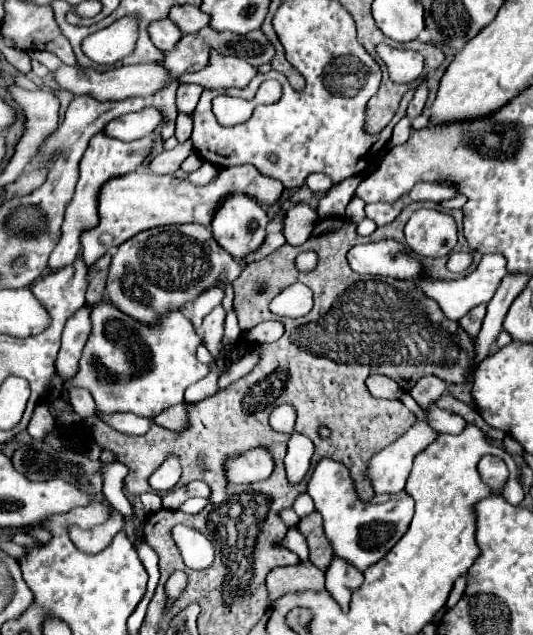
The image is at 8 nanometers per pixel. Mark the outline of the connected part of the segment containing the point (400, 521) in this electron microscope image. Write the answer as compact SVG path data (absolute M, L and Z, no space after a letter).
M328 457L320 459L316 465L308 481L308 491L310 489L316 511L324 517L324 531L334 547L334 553L350 561L360 571L380 561L400 541L414 515L414 499L405 490L395 494L376 494L365 505L355 493L348 467Z

